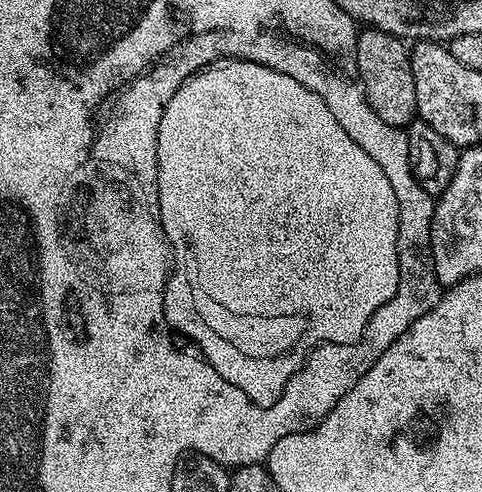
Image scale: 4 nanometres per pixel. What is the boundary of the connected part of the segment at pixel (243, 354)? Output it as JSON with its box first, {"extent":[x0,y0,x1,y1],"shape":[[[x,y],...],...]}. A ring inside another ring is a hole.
{"extent":[158,61,401,407],"shape":[[[231,61],[231,65],[220,65],[216,70],[208,70],[198,86],[189,91],[189,101],[187,93],[179,92],[179,97],[175,97],[175,101],[171,101],[171,109],[167,109],[167,117],[161,117],[163,129],[158,129],[159,193],[163,193],[163,221],[167,221],[167,233],[171,233],[171,241],[175,241],[175,253],[179,253],[179,273],[175,273],[175,281],[171,281],[171,293],[167,293],[165,319],[176,334],[184,333],[189,340],[195,341],[196,347],[194,346],[194,348],[213,367],[219,380],[233,383],[233,387],[245,391],[245,395],[249,395],[249,399],[254,405],[269,407],[273,403],[277,403],[277,399],[283,394],[287,380],[302,367],[303,362],[317,346],[357,343],[363,338],[365,327],[369,323],[369,319],[373,319],[377,307],[385,307],[385,303],[389,303],[393,299],[393,295],[397,295],[397,287],[401,280],[401,238],[399,236],[397,195],[393,195],[393,183],[389,183],[389,178],[385,176],[381,163],[376,163],[364,149],[357,147],[357,143],[353,143],[353,139],[349,139],[347,126],[337,123],[333,111],[329,111],[329,107],[325,107],[325,99],[311,97],[311,93],[307,93],[307,89],[299,89],[299,85],[295,85],[295,81],[287,81],[287,77],[279,77],[279,73],[267,73],[267,69],[259,69],[259,61],[255,61],[251,65],[235,65],[235,61]]]}

